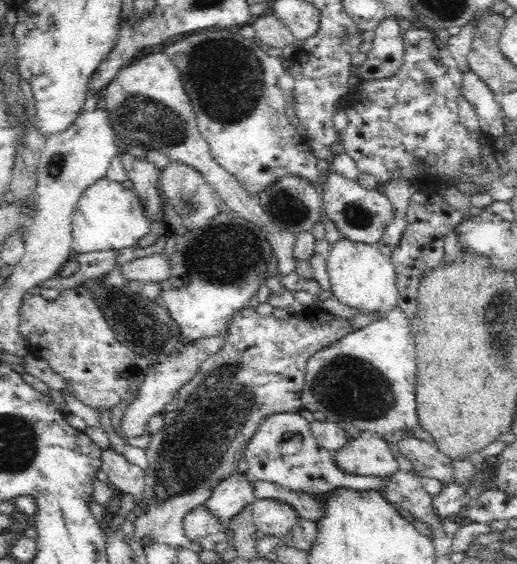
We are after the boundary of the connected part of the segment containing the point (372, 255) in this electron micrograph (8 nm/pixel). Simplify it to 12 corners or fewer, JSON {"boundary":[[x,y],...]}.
{"boundary":[[340,239],[326,267],[343,304],[385,316],[398,304],[394,264]]}

